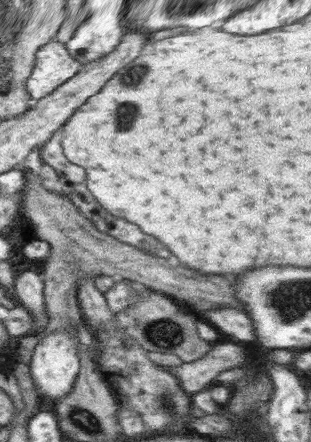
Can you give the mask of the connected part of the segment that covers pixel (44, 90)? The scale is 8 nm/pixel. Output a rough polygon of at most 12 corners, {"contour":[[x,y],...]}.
{"contour":[[66,43],[40,49],[29,91],[47,98],[84,66]]}

